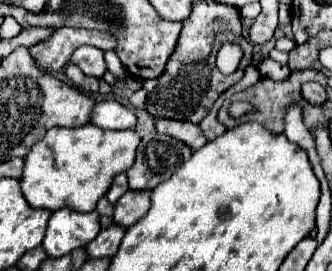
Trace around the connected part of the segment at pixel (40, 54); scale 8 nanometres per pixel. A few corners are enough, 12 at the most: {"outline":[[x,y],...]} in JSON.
{"outline":[[59,27],[29,47],[43,71],[61,71],[79,45],[107,51],[115,39],[91,29]]}

